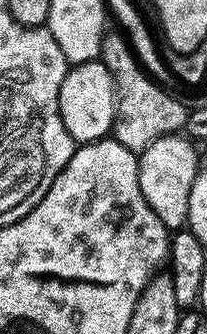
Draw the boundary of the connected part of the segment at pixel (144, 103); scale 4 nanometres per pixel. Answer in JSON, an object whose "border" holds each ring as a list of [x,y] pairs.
{"border":[[[118,30],[103,33],[99,51],[103,65],[110,72],[115,83],[115,123],[113,139],[121,142],[125,150],[143,152],[150,144],[162,136],[174,136],[184,131],[187,122],[188,105],[183,105],[175,96],[166,92],[160,81],[152,78],[147,69],[135,58],[126,36]]]}

